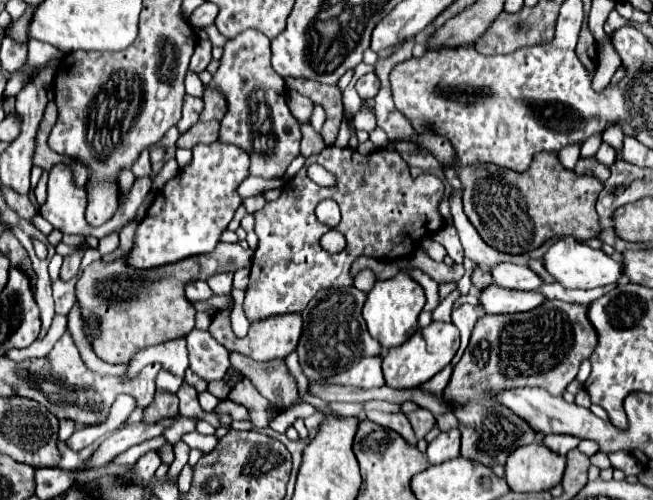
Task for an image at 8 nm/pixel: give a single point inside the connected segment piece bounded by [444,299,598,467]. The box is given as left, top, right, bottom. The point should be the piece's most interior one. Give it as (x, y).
(543, 348)

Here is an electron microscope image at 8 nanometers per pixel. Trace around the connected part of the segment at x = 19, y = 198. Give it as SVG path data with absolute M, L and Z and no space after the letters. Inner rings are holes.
M2 187L2 193L4 193L4 199L6 199L8 207L14 209L22 219L26 219L26 221L32 223L32 217L38 215L38 211L36 211L36 207L30 203L30 199L28 199L26 195L14 193L14 191L8 189L8 187Z

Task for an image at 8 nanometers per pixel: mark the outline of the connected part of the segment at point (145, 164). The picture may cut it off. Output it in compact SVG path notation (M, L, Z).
M144 149L144 153L140 153L140 157L136 159L136 163L130 169L136 177L150 177L150 159L148 159L148 149Z

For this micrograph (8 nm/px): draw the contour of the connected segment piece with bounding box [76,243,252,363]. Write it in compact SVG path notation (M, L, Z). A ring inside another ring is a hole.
M218 243L212 253L148 271L134 271L126 265L124 257L114 263L100 259L90 263L76 283L76 299L84 317L100 317L100 337L92 341L94 353L106 363L128 363L130 357L144 347L186 337L194 329L196 311L184 295L184 285L192 279L208 279L216 273L238 271L250 265L252 251L242 249L238 243Z

